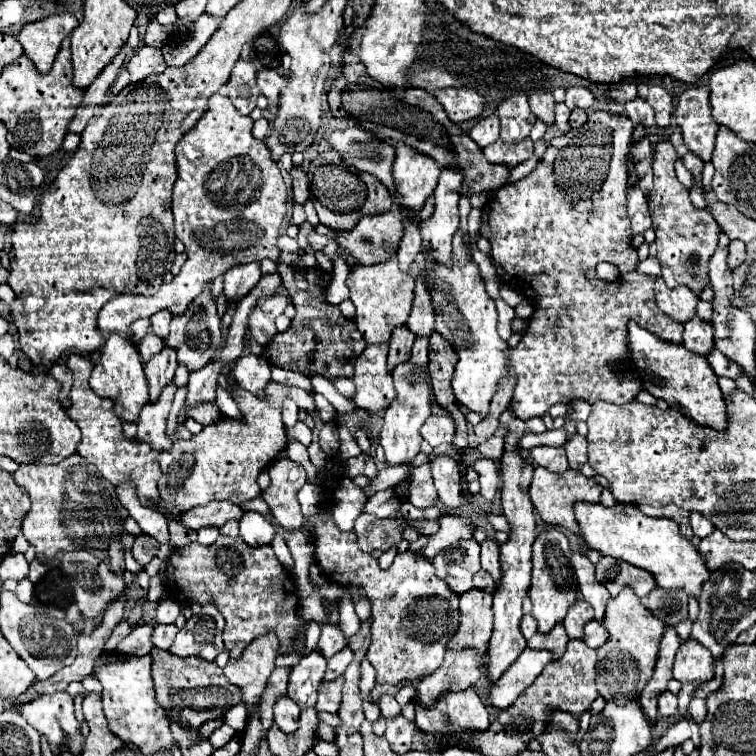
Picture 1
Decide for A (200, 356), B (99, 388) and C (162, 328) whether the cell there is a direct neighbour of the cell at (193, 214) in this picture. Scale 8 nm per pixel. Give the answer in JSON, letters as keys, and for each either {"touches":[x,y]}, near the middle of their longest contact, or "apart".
{"A":{"touches":[191,304]},"B":{"touches":[116,333]},"C":{"touches":[162,309]}}

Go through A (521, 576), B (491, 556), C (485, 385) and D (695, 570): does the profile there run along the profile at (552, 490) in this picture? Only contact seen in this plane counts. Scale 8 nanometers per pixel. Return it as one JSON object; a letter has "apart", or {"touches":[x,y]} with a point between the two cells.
{"A":{"touches":[530,496]},"B":"apart","C":"apart","D":{"touches":[575,515]}}

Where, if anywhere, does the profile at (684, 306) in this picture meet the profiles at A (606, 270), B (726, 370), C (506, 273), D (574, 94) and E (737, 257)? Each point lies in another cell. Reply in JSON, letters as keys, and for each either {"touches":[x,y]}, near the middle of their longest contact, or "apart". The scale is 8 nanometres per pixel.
{"A":"apart","B":"apart","C":{"touches":[660,308]},"D":"apart","E":"apart"}

